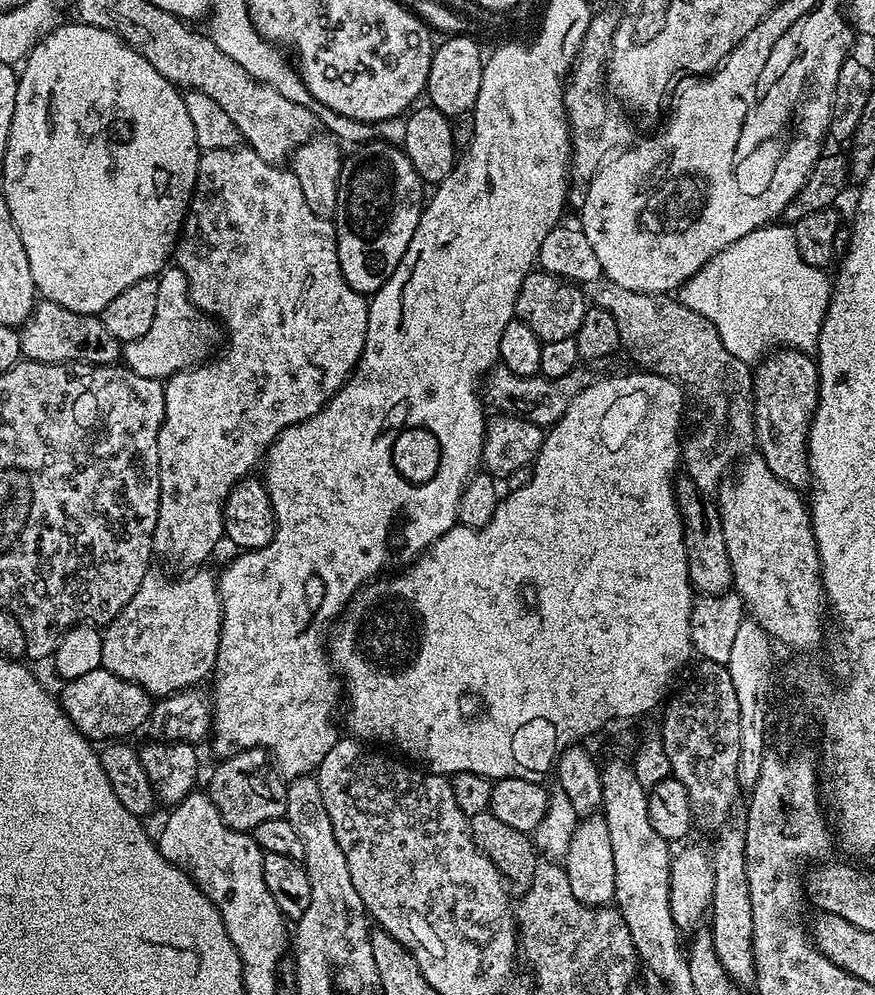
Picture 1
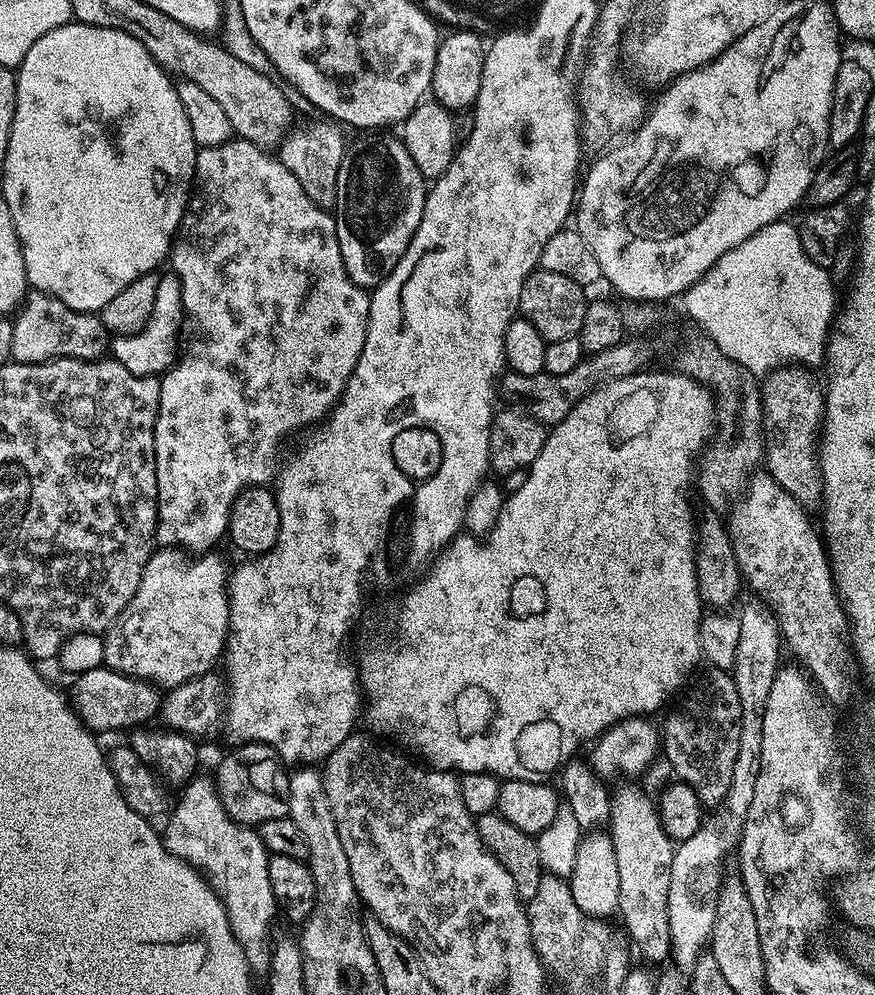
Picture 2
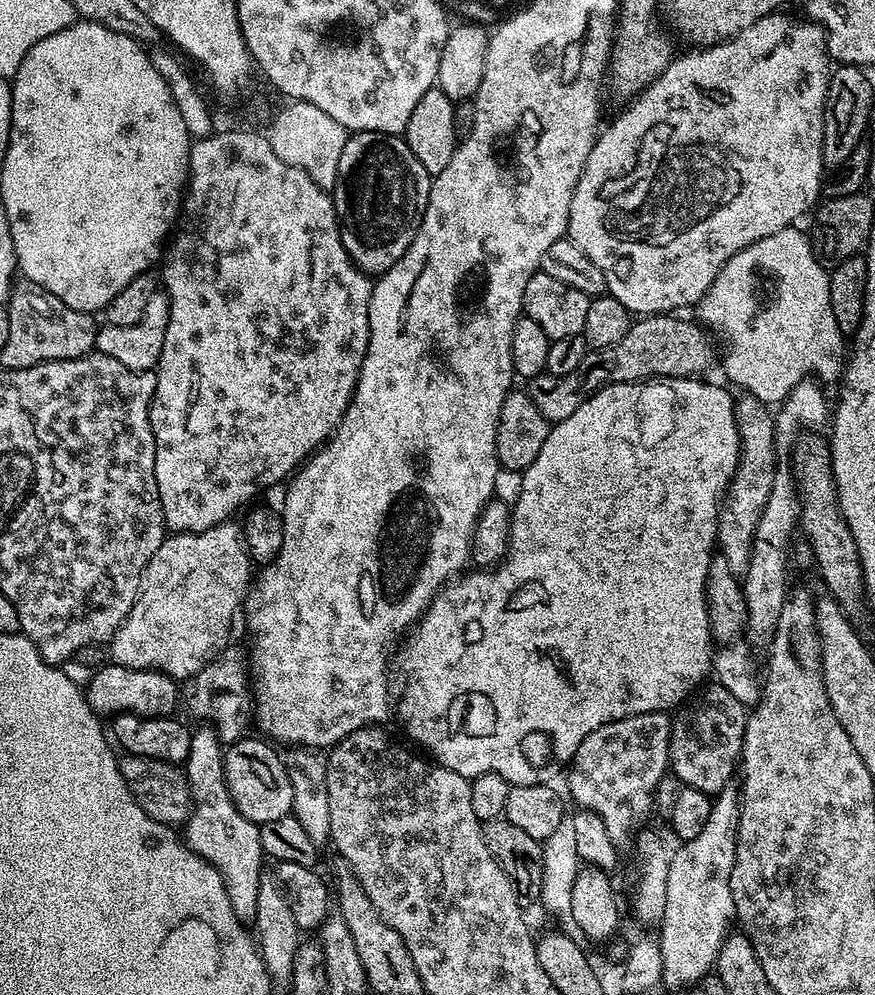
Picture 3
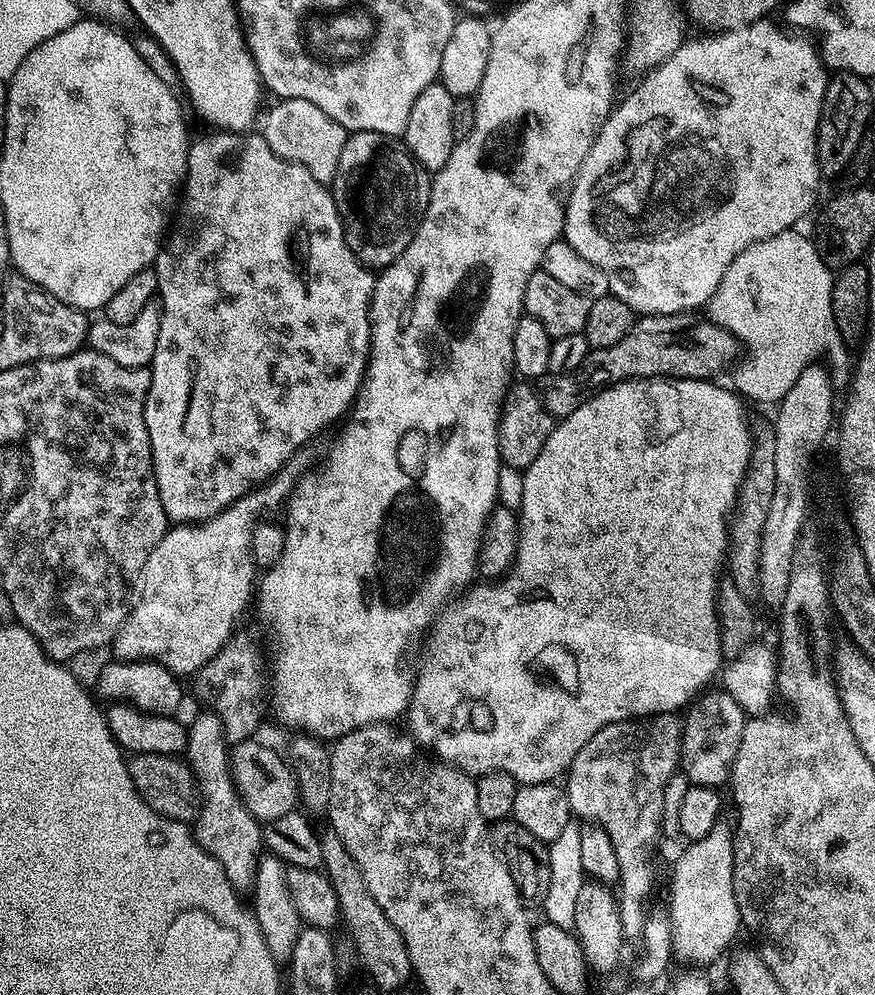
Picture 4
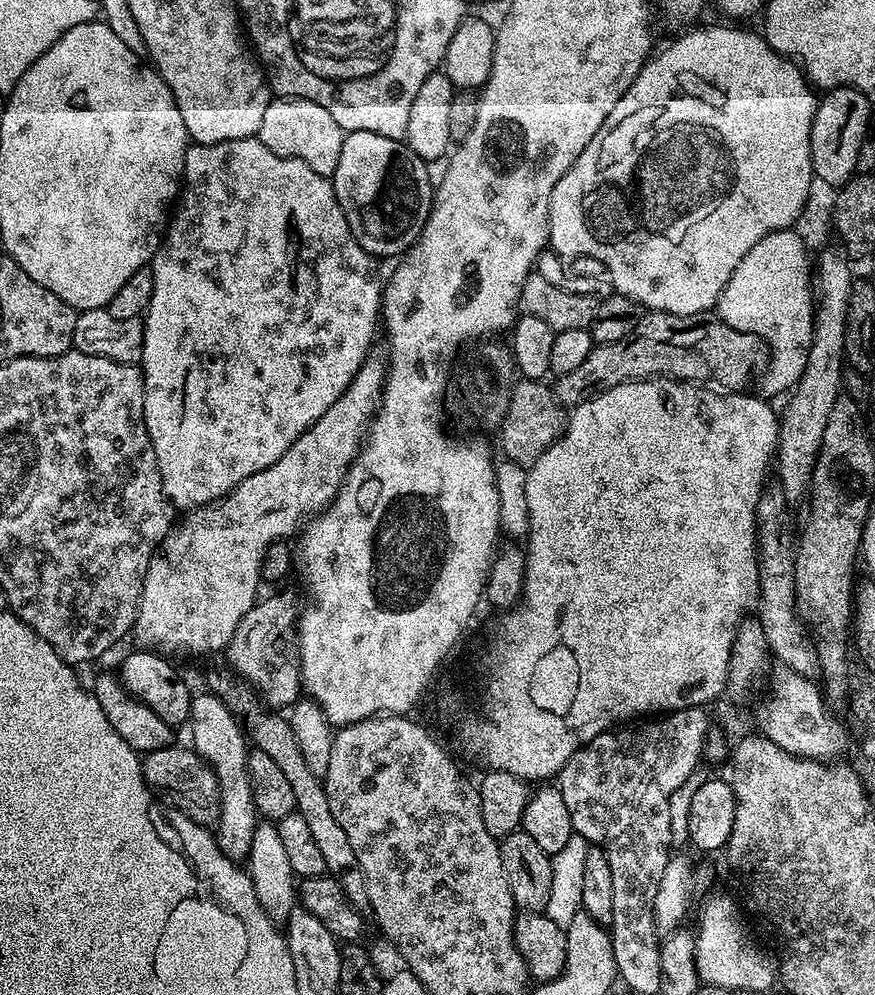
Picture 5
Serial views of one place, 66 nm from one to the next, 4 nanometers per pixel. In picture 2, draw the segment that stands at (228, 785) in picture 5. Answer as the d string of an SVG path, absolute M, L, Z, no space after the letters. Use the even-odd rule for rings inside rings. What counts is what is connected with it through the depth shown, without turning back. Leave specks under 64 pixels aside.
M197 774L179 789L180 801L175 801L170 815L167 817L168 825L162 828L164 845L170 854L182 858L184 863L194 866L208 881L218 894L222 906L226 910L226 918L230 922L230 930L234 934L237 944L244 948L245 954L250 958L256 955L269 943L268 926L272 922L272 914L278 910L274 890L270 890L270 870L268 869L269 852L264 849L264 843L259 831L255 827L239 824L226 814L226 806L222 806L222 798L216 789L216 781L211 775Z

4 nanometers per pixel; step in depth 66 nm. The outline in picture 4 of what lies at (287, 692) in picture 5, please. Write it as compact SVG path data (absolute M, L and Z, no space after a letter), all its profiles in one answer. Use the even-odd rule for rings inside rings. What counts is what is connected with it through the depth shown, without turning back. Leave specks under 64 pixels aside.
M237 631L231 638L228 639L226 643L222 646L222 650L218 650L218 654L214 654L214 658L210 658L210 662L206 667L200 669L198 673L198 679L200 679L200 684L205 688L204 696L209 700L211 711L215 712L216 717L222 722L224 726L224 736L227 737L229 745L241 744L243 740L251 740L257 735L256 731L260 728L260 719L264 716L264 695L268 692L268 680L270 684L270 676L264 673L264 652L262 649L256 645L256 640L248 632Z

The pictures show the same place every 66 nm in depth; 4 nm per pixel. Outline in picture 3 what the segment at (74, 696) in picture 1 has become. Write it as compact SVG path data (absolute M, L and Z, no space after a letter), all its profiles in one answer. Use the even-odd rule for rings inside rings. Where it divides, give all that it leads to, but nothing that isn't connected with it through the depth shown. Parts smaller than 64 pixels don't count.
M105 663L105 668L97 667L86 684L88 704L97 716L111 718L121 712L132 712L135 716L172 716L177 704L181 703L182 692L177 681L165 672L134 670L121 664Z

